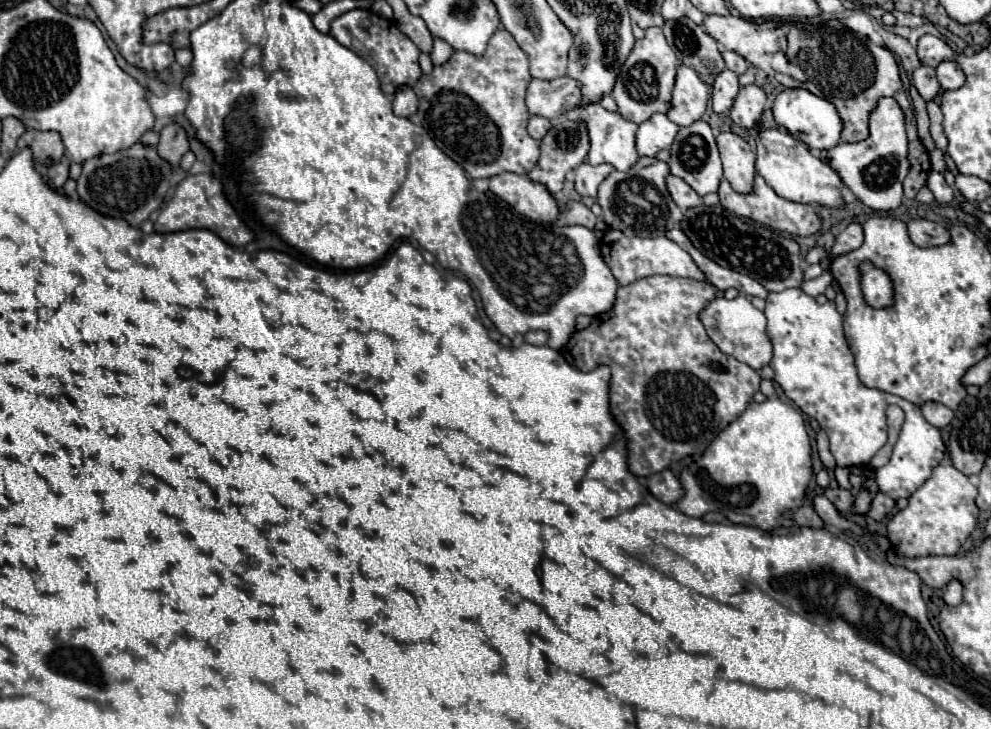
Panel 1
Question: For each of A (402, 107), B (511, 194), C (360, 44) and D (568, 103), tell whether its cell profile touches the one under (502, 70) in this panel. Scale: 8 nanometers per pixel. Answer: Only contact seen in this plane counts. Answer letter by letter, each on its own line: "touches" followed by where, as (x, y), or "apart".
A: touches (418, 102)
B: touches (510, 172)
C: touches (417, 80)
D: touches (525, 97)

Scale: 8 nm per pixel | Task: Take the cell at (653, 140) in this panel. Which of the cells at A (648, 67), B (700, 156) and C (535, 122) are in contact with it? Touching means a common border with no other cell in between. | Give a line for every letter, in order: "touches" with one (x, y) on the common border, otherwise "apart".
A: touches (651, 116)
B: touches (674, 138)
C: apart

